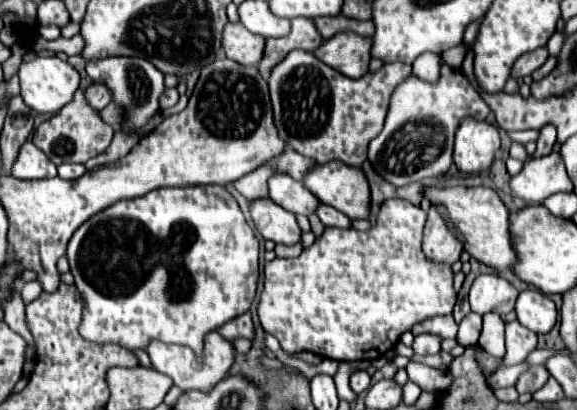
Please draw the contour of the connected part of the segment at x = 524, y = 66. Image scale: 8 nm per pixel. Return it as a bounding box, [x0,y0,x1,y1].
[512,47,548,77]

